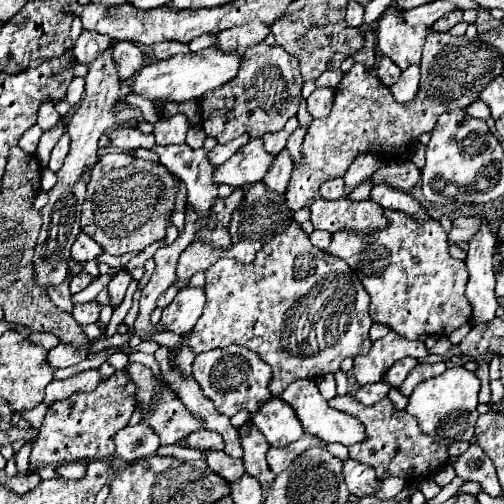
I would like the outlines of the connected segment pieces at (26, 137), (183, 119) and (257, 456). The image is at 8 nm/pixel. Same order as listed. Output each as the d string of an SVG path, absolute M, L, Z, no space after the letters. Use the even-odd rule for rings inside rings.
M37 124L31 126L31 128L21 136L21 140L19 140L21 150L27 152L27 154L35 154L37 144L39 144L39 136L41 136L41 134L43 134L43 130L41 130Z
M175 114L171 118L159 120L153 126L155 126L153 134L155 134L157 144L183 144L185 134L189 130L189 120L185 114Z
M241 426L239 434L241 434L241 446L245 450L245 456L243 456L245 472L251 474L255 480L259 480L261 486L269 488L271 482L275 480L275 474L271 474L271 468L265 462L269 442L263 438L263 434L255 426L251 428Z

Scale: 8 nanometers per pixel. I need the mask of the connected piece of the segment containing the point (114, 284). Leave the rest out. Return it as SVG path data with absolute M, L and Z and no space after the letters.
M117 272L115 276L113 276L113 280L109 282L109 286L107 286L107 290L109 290L109 300L111 300L111 308L115 310L121 302L123 302L123 298L125 298L125 290L127 290L127 286L129 286L129 282L131 282L131 276L127 274L127 272Z

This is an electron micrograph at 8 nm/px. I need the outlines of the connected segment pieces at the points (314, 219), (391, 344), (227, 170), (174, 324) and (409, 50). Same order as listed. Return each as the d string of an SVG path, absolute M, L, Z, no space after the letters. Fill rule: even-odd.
M344 197L337 202L325 202L320 198L311 204L309 210L311 224L327 232L371 232L387 226L383 208L371 200L349 202Z
M391 330L385 338L373 342L373 348L369 354L355 358L353 374L355 374L357 384L365 386L365 384L383 380L383 372L387 372L391 364L395 364L397 360L407 358L407 356L423 360L429 356L429 350L425 348L425 344L421 340L411 342Z
M251 138L247 146L239 148L225 164L215 170L213 180L217 184L229 184L233 188L255 184L267 174L273 158L275 154L267 154L261 138Z
M185 286L179 290L177 298L163 310L159 324L169 332L185 334L195 326L197 318L201 316L203 304L205 304L203 290Z
M391 6L385 10L377 24L377 44L381 54L389 56L401 70L421 62L421 50L427 36L427 26L407 26L399 14L401 10Z

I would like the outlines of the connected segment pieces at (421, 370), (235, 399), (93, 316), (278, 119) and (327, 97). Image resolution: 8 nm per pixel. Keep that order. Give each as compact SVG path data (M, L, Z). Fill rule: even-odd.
M435 362L435 364L417 364L413 368L413 372L407 376L407 380L401 384L401 394L409 396L413 392L413 388L417 384L421 384L423 380L429 380L429 378L435 378L439 374L443 374L447 370L447 364L445 362Z
M229 346L229 348L213 348L209 352L201 352L193 360L193 378L199 382L205 398L209 398L219 414L235 416L239 410L249 410L255 414L263 402L271 396L269 382L271 382L271 368L263 364L263 360L243 346Z
M87 302L87 304L75 304L71 316L81 324L87 326L91 322L99 320L99 304L97 302Z
M263 42L259 46L251 46L241 58L239 74L227 82L227 86L203 94L203 130L207 136L215 136L219 144L227 144L245 132L251 136L277 132L291 116L297 114L301 102L301 86L303 78L299 74L297 60L289 56L281 46L267 46Z
M317 88L307 98L307 110L313 118L325 118L331 112L333 104L333 88Z

